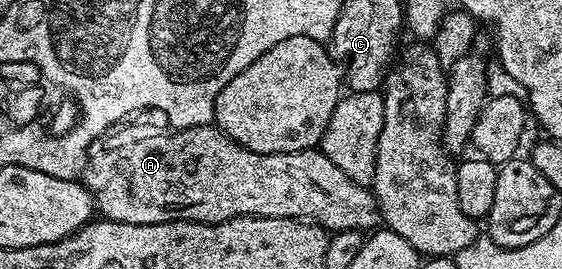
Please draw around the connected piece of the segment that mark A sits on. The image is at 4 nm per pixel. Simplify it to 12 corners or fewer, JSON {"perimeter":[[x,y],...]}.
{"perimeter":[[215,126],[98,136],[81,183],[122,224],[380,223],[318,147]]}

